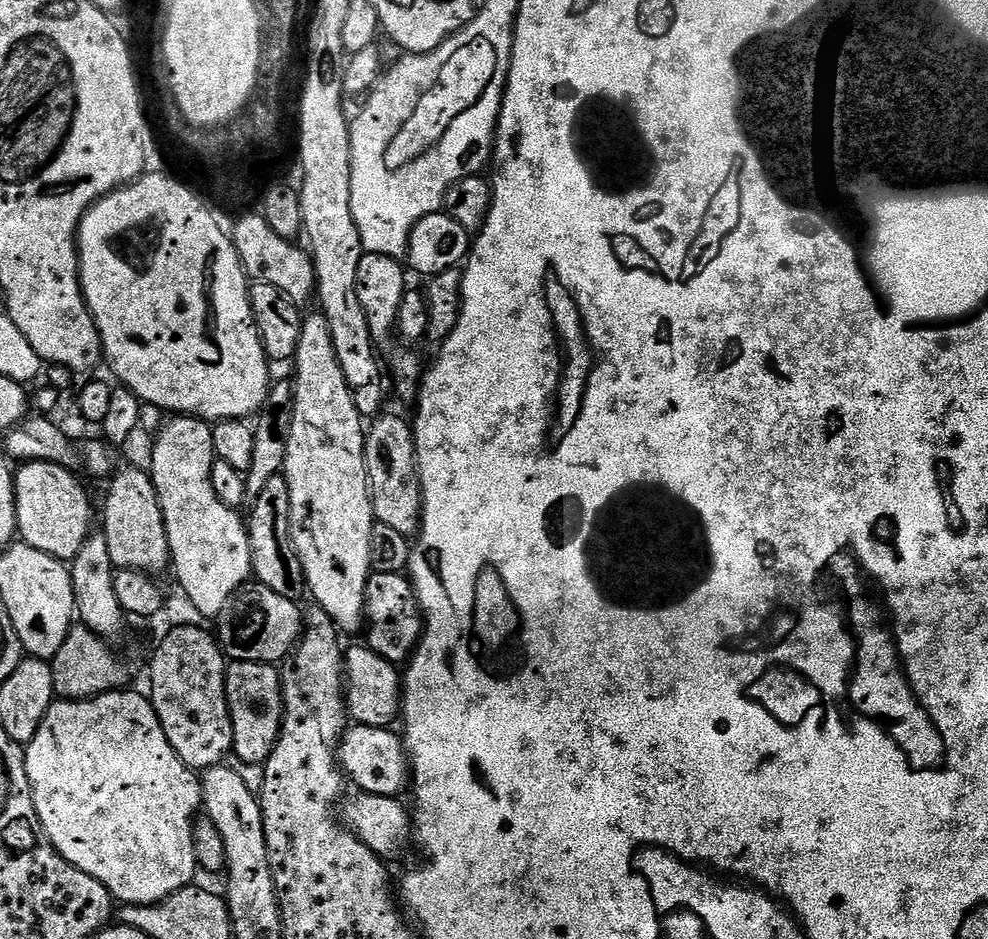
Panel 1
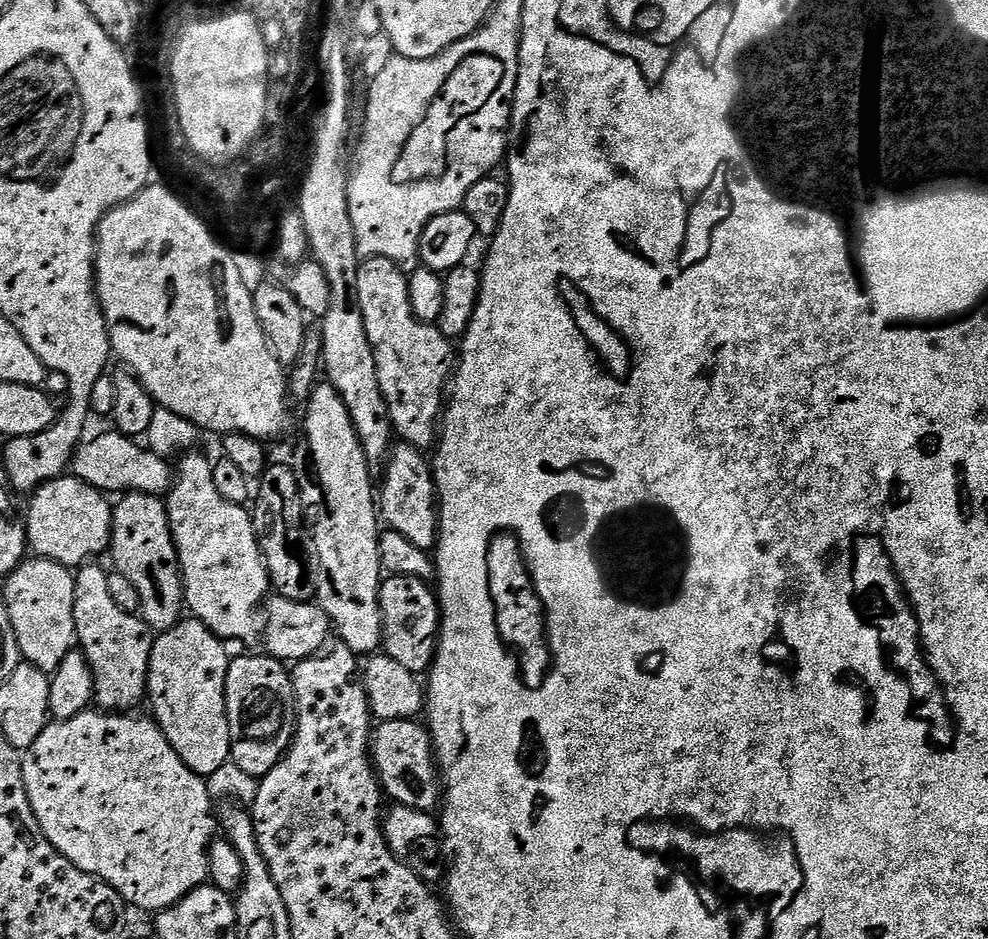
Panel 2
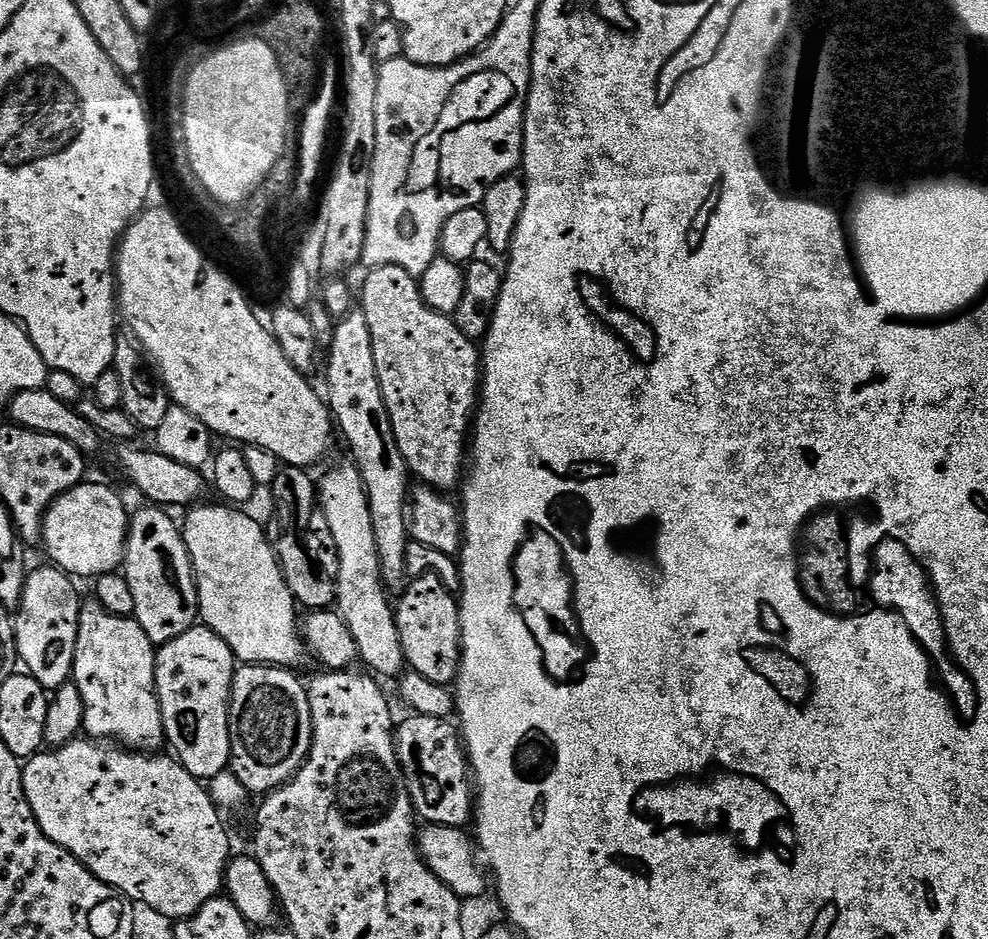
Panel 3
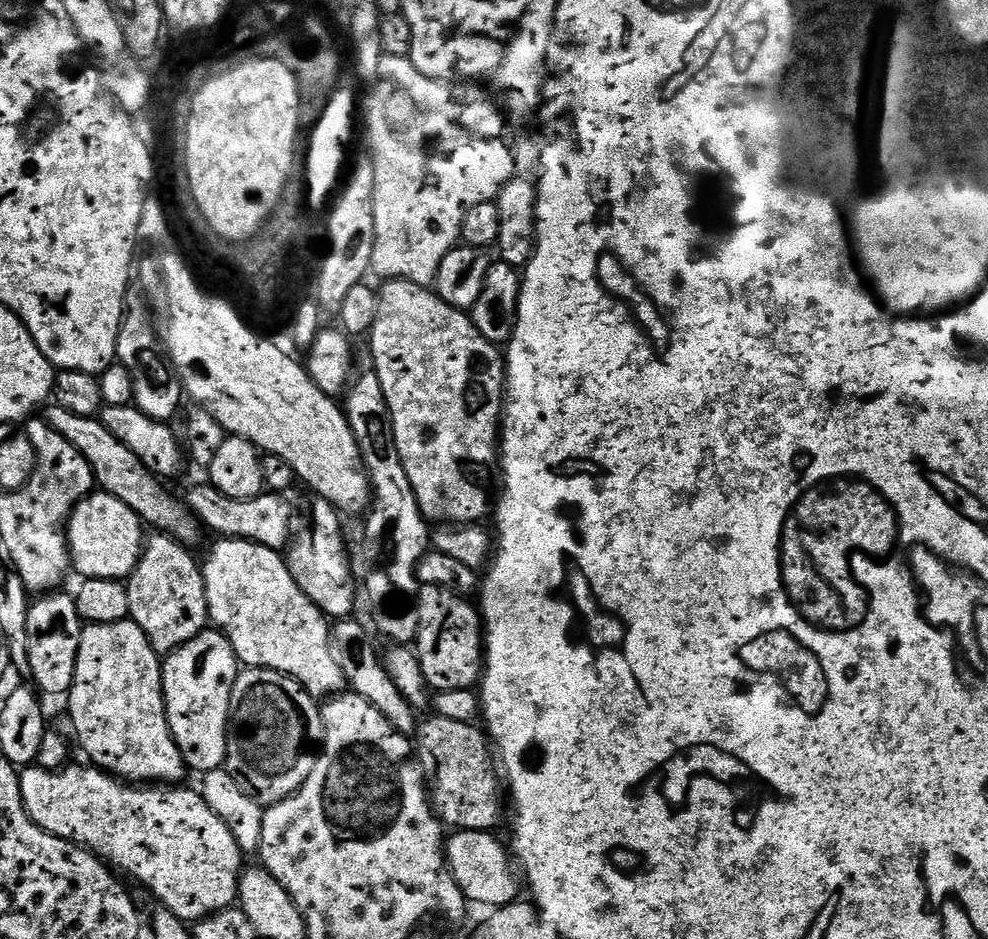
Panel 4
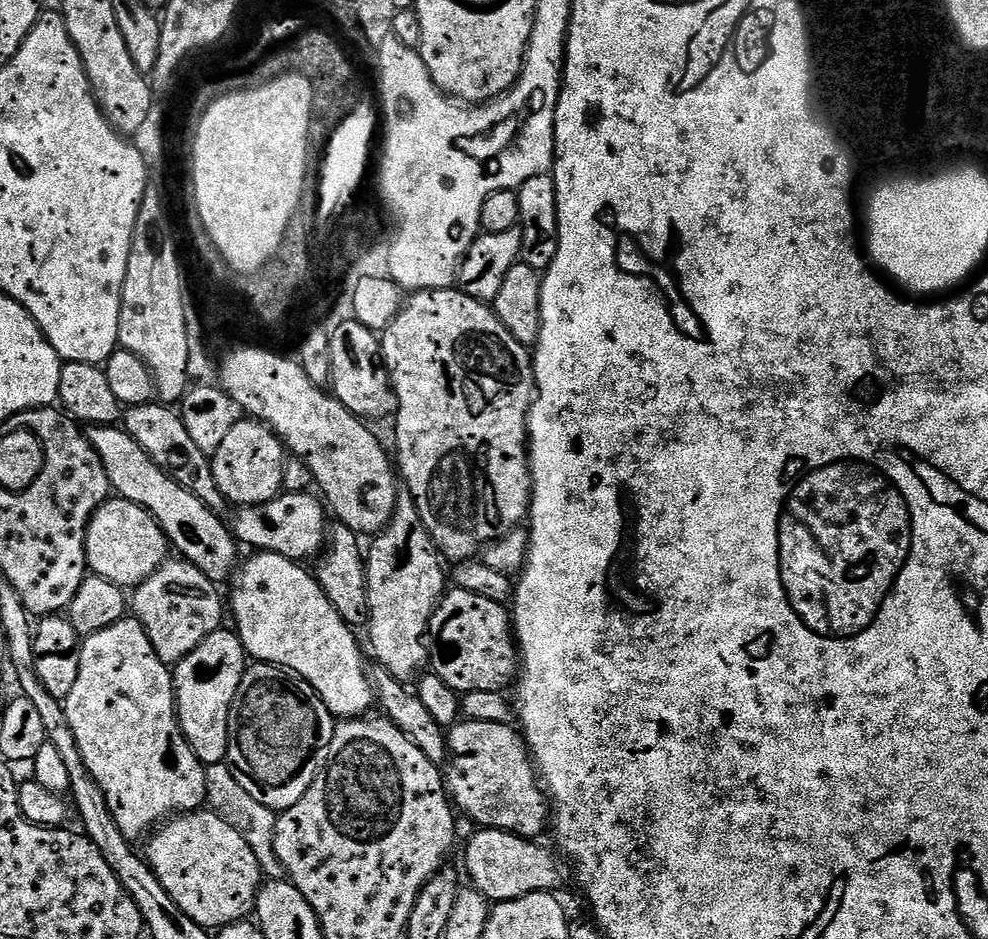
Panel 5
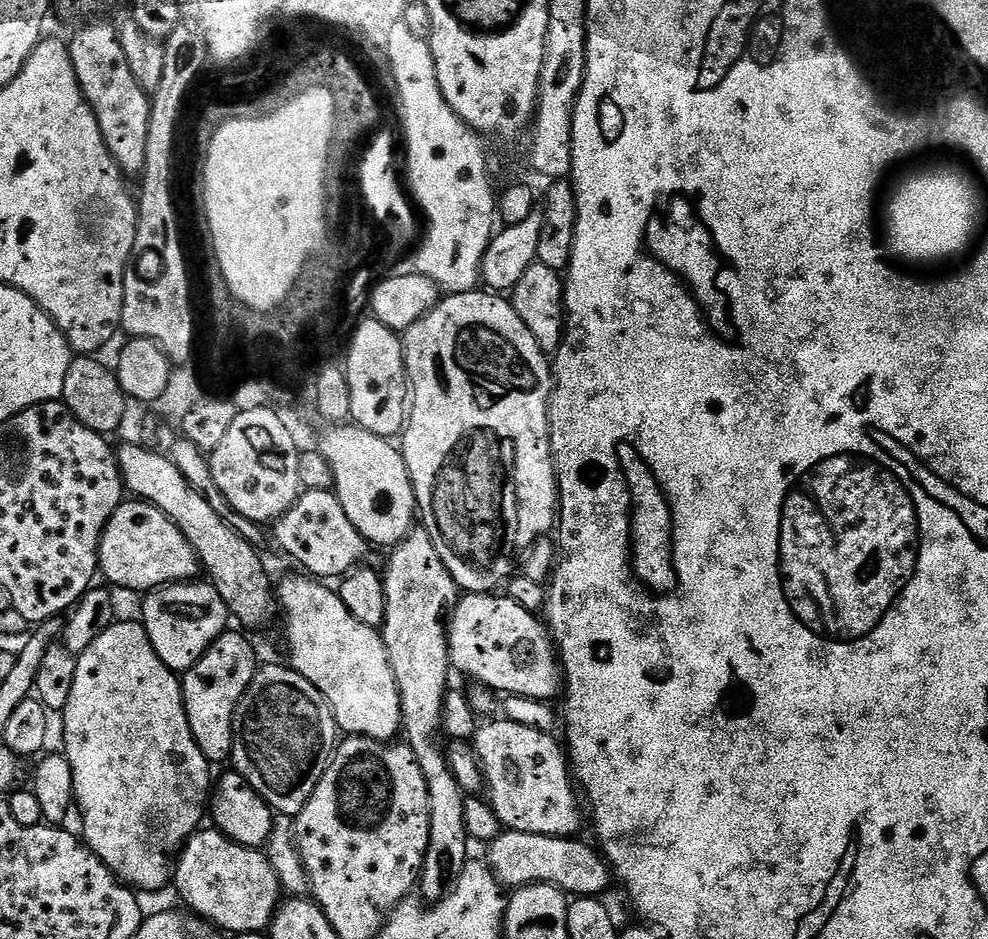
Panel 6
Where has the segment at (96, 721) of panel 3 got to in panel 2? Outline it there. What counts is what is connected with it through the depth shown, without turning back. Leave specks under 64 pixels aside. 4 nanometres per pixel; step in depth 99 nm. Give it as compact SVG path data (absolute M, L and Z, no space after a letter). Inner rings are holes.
M89 562L75 573L76 585L74 586L74 626L79 647L88 660L88 665L94 674L94 686L96 687L95 703L101 709L109 712L127 713L136 710L140 703L145 703L148 690L148 667L150 666L150 654L154 633L137 613L127 612L114 602L110 594L109 569L106 570L100 562Z

